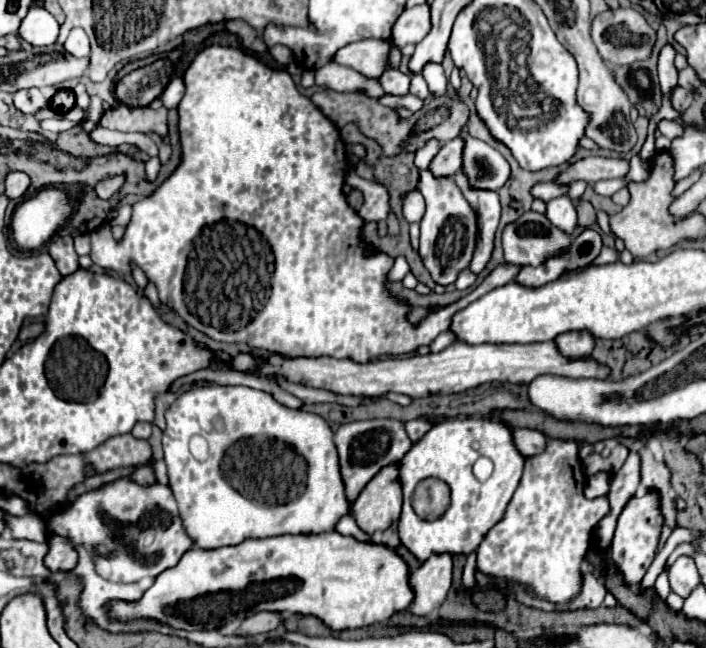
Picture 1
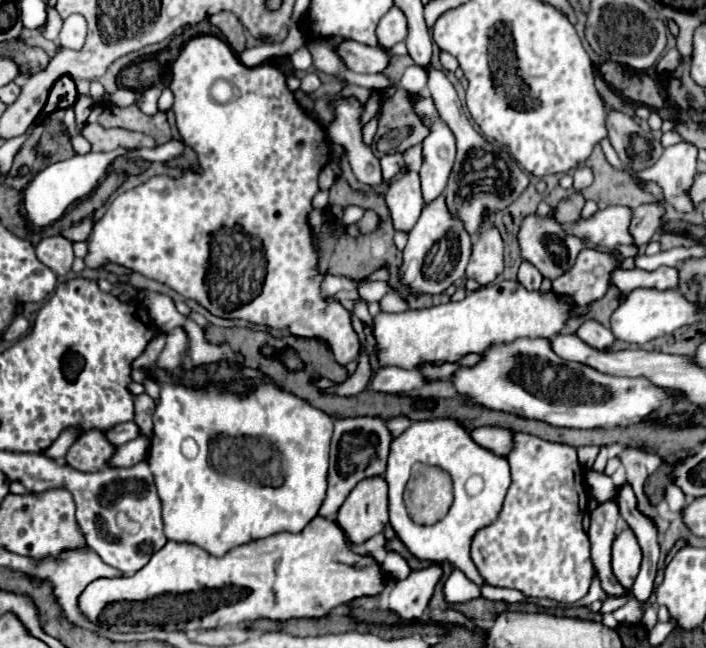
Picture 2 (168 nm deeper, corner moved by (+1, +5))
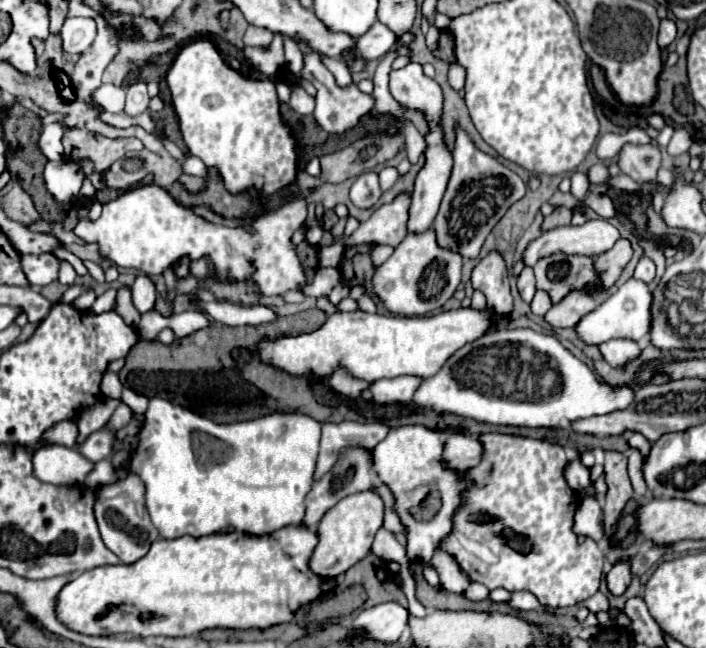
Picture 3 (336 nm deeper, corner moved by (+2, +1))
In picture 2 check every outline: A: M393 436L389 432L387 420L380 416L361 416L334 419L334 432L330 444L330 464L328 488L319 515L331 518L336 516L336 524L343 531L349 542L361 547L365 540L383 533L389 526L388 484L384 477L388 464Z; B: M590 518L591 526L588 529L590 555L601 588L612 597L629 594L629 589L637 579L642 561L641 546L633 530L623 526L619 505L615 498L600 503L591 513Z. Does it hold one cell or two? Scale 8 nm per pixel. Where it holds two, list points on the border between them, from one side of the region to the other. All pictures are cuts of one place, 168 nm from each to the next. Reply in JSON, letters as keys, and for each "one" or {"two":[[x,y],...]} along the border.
{"A":{"two":[[383,475],[371,475],[358,483],[346,496],[335,515]]},"B":{"two":[[622,525],[612,539],[610,568],[616,579],[628,590]]}}

